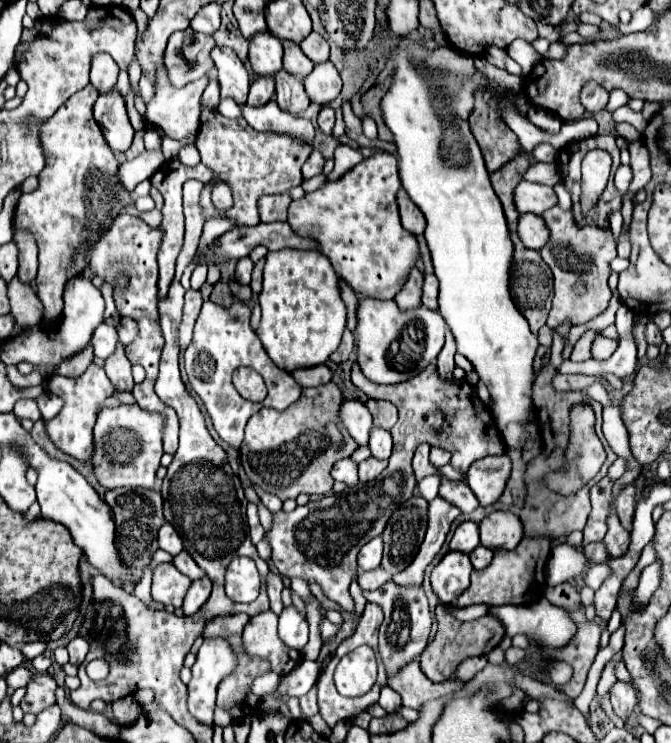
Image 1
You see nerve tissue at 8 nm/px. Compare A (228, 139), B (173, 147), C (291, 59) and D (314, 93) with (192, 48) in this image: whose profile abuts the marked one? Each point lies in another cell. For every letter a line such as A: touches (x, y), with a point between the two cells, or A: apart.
A: apart
B: apart
C: apart
D: apart

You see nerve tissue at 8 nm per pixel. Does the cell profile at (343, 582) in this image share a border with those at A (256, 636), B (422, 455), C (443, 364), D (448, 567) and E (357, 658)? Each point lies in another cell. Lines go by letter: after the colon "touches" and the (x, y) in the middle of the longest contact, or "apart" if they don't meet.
A: apart
B: touches (413, 457)
C: touches (439, 374)
D: apart
E: apart

